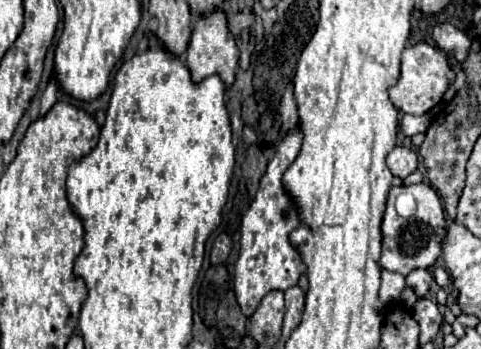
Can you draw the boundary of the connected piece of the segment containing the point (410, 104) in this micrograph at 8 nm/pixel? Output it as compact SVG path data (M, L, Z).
M419 42L415 46L409 46L403 50L401 56L401 78L399 82L389 90L389 98L395 104L395 108L403 114L425 114L429 112L435 104L441 102L443 94L449 88L447 72L451 70L449 56L439 50L437 46L429 46L425 42Z

